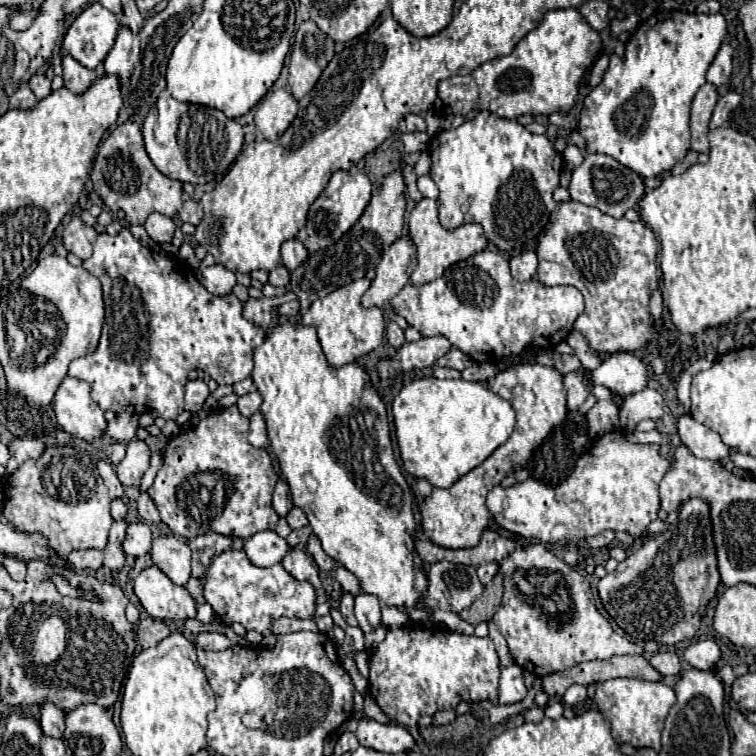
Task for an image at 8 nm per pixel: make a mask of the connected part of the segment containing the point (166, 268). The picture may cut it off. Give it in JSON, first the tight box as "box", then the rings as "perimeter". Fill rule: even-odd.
{"box":[68,227,266,419],"perimeter":[[[124,227],[116,237],[110,237],[108,233],[98,235],[94,253],[84,261],[84,269],[102,281],[106,321],[96,351],[74,359],[68,375],[92,385],[92,399],[102,411],[128,411],[138,415],[156,411],[164,419],[176,419],[184,411],[184,385],[192,369],[206,371],[218,381],[218,385],[232,385],[250,377],[254,367],[254,347],[264,341],[266,331],[244,319],[242,303],[236,295],[212,295],[206,287],[202,287],[186,263],[144,247],[128,227]]]}

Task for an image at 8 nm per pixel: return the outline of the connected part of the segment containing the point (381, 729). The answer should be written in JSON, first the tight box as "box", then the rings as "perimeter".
{"box":[354,691,416,753],"perimeter":[[[354,691],[354,717],[358,719],[356,737],[364,747],[370,747],[382,753],[402,753],[416,747],[414,737],[402,725],[362,719],[362,695],[358,691]]]}

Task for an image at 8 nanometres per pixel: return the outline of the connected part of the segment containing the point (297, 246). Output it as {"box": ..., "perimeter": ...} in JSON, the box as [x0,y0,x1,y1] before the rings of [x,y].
{"box":[282,239,308,269],"perimeter":[[[290,239],[282,245],[282,263],[288,269],[296,269],[306,257],[308,257],[308,251],[300,239]]]}

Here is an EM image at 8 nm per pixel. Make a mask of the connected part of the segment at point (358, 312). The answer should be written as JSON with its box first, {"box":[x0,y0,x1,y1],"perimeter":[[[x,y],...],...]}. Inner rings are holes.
{"box":[302,277,384,367],"perimeter":[[[368,277],[352,281],[352,283],[336,289],[336,291],[332,291],[324,299],[314,301],[310,311],[302,317],[302,323],[316,327],[320,345],[322,345],[324,355],[332,367],[342,367],[346,363],[352,363],[382,343],[382,337],[384,337],[382,309],[362,307],[362,303],[360,303],[360,297],[364,295],[364,291],[368,287],[370,287]]]}

